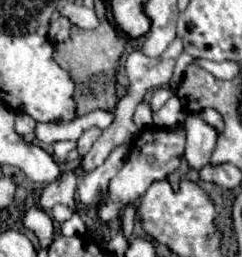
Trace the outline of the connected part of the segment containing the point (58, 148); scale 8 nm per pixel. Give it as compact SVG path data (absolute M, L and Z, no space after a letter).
M57 141L57 143L53 145L53 157L55 157L59 163L63 163L63 161L67 159L67 153L69 153L71 149L75 149L75 143L73 143L73 141Z

